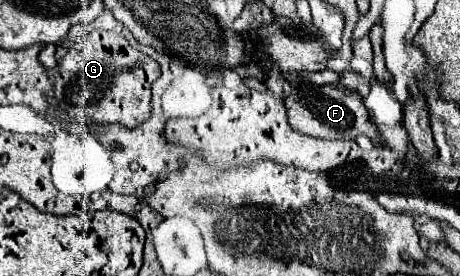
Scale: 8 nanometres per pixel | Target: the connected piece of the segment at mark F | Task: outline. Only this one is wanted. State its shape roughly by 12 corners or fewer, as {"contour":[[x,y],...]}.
{"contour":[[294,84],[294,130],[318,138],[378,140],[362,96]]}

